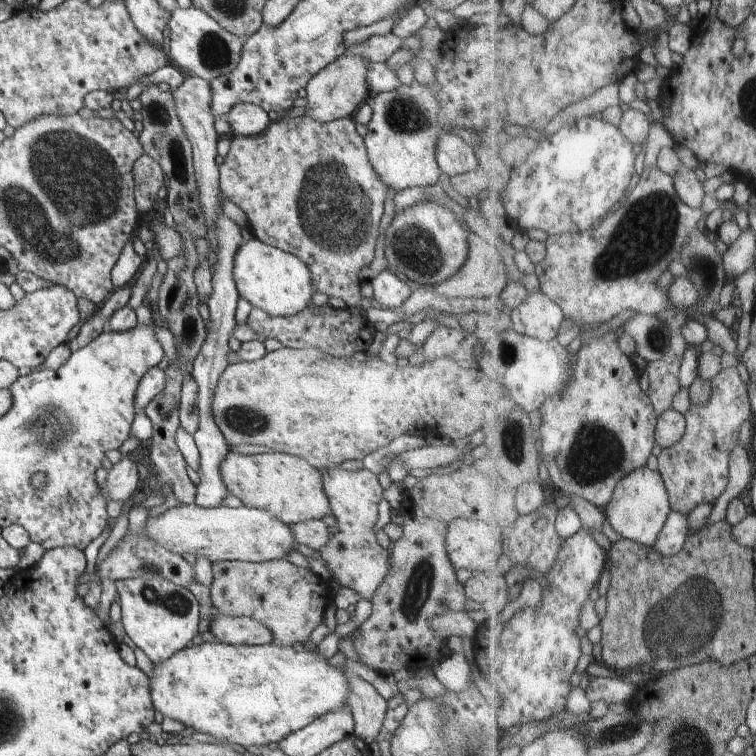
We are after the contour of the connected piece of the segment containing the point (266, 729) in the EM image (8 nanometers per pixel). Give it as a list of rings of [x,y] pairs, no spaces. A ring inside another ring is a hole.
[[[220,641],[205,642],[200,645],[193,645],[190,647],[179,650],[172,657],[167,658],[165,661],[160,661],[155,665],[152,663],[153,669],[149,678],[149,693],[155,710],[162,712],[162,716],[168,716],[174,720],[179,720],[184,726],[190,726],[195,731],[203,732],[214,736],[216,740],[220,740],[222,743],[226,743],[230,746],[244,746],[249,748],[250,746],[268,746],[268,744],[276,744],[283,738],[286,738],[289,734],[304,728],[307,724],[310,724],[315,718],[326,714],[328,711],[340,708],[347,704],[347,692],[348,692],[348,679],[344,676],[344,673],[333,668],[331,661],[325,662],[325,658],[313,651],[297,652],[293,647],[284,646],[276,642],[272,642],[267,645],[231,645],[228,643],[222,643]]]

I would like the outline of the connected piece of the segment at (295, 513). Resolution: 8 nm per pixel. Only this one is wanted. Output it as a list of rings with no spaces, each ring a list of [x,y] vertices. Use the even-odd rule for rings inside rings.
[[[228,451],[219,464],[219,473],[228,494],[236,496],[244,506],[264,509],[284,524],[322,519],[331,514],[323,492],[322,473],[296,455],[288,453],[241,454]]]

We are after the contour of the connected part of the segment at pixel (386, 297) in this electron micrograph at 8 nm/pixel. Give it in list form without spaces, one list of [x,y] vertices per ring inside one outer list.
[[[390,267],[382,270],[373,280],[373,302],[375,307],[386,309],[398,308],[410,298],[412,288],[401,280]]]

